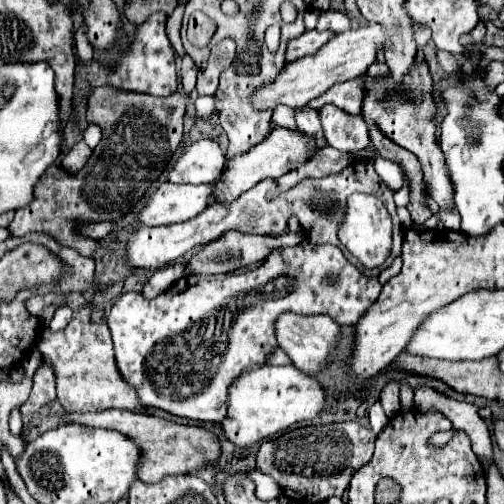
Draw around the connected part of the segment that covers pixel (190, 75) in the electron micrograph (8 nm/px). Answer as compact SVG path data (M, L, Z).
M186 55L182 59L182 65L180 65L180 85L182 85L182 93L184 95L190 95L190 91L194 89L196 85L196 75L198 75L198 67L194 65L194 61Z

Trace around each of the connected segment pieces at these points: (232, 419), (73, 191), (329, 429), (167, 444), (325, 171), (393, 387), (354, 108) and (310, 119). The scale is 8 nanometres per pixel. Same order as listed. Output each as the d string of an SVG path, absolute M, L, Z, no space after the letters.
M292 363L284 367L264 365L254 371L242 373L234 381L228 401L228 419L222 421L222 427L232 443L236 443L238 447L248 447L286 429L288 425L318 417L326 407L326 401L328 393L320 385L320 381L302 373Z
M112 85L96 87L88 99L86 121L98 123L104 129L102 141L96 145L92 157L78 173L68 173L64 167L50 167L38 181L34 201L18 209L14 221L8 225L12 235L26 235L30 231L44 231L56 237L62 245L74 247L84 257L94 257L96 241L80 233L80 225L100 221L120 221L144 197L148 187L162 175L172 153L182 139L182 119L188 99L182 93L170 97L154 97L118 89Z
M356 421L300 427L264 441L256 455L256 465L270 475L292 501L320 503L332 495L342 497L352 473L374 455L374 437L370 427L362 427Z
M110 409L110 411L100 411L100 413L82 413L82 415L68 413L64 417L64 421L82 423L82 425L90 425L90 427L118 429L120 433L134 437L134 441L138 441L138 445L142 445L142 449L146 453L146 463L142 463L142 473L138 473L140 481L144 481L144 483L158 483L168 475L204 471L208 467L214 467L222 453L220 439L214 435L214 431L210 431L206 427L174 423L174 421L158 417L158 415L134 413L134 411L126 411L126 409Z
M326 147L320 153L316 153L304 167L298 167L298 171L292 171L290 175L284 175L282 179L278 179L278 185L282 185L282 189L288 189L290 185L298 183L298 179L302 177L324 177L324 175L332 175L342 171L348 163L352 161L350 153L342 153L334 147Z
M388 381L382 389L382 407L386 411L388 417L392 417L396 411L398 411L398 405L400 405L400 397L398 397L398 391L400 391L400 383L398 381Z
M356 77L354 81L344 81L342 85L334 85L322 97L310 101L308 105L318 109L324 103L334 103L340 109L346 109L346 113L360 113L362 111L362 101L364 101L366 93L368 93L366 81L362 77Z
M302 105L302 107L294 107L294 119L296 119L296 125L300 131L304 133L314 133L318 137L318 145L320 147L326 147L326 139L324 139L324 133L322 133L322 127L320 127L320 121L318 121L318 113L314 109L310 109L308 105Z

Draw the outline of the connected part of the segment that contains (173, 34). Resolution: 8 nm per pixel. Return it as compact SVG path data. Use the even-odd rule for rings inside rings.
M184 3L178 5L178 9L168 17L168 39L178 57L183 58L186 54L180 38L180 23L182 23L182 13L184 13Z

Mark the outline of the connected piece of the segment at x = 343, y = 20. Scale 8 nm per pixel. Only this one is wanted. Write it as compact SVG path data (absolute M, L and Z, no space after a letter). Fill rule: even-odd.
M326 9L326 11L320 11L318 13L318 25L316 29L324 31L332 31L332 33L342 33L346 29L350 29L352 23L348 19L348 15L344 11L338 11L338 9Z

